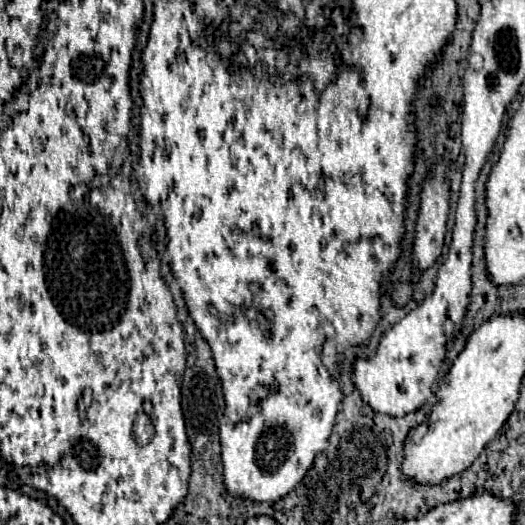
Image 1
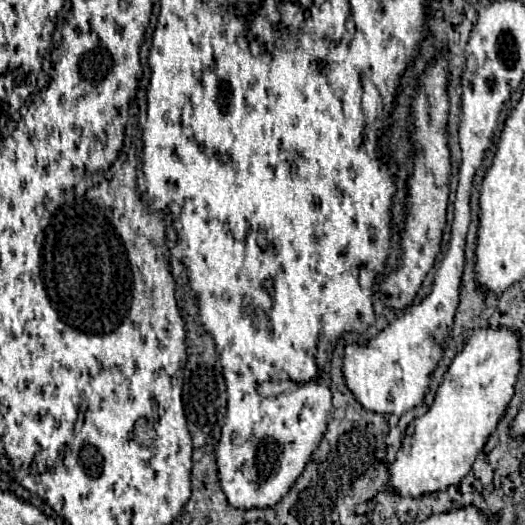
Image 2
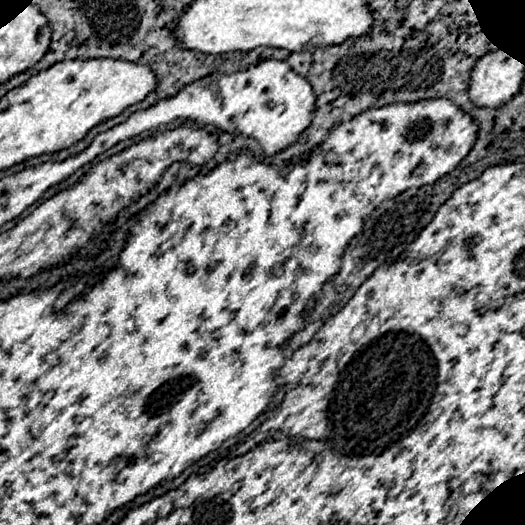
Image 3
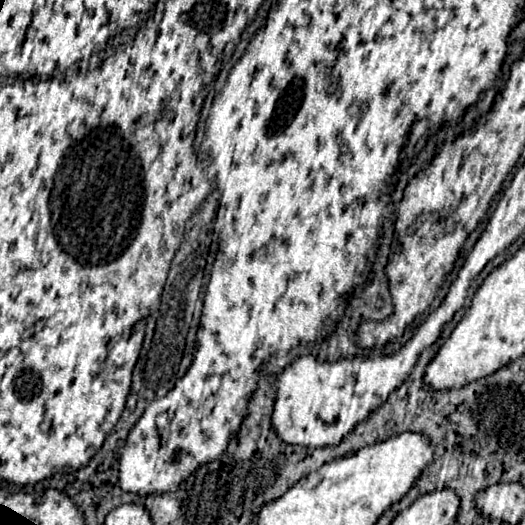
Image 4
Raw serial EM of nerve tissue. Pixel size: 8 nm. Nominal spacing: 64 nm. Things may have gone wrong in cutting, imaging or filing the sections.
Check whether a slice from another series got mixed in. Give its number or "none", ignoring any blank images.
none

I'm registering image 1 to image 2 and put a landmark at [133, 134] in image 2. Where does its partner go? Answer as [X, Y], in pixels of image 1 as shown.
[133, 134]

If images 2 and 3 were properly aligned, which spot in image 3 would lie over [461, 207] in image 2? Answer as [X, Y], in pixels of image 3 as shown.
[92, 146]

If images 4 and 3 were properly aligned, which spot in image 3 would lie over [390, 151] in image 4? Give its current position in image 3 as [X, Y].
[99, 306]

